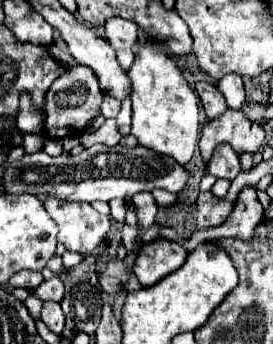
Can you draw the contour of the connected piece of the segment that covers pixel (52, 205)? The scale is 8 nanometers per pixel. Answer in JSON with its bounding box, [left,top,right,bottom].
[44,198,112,254]

